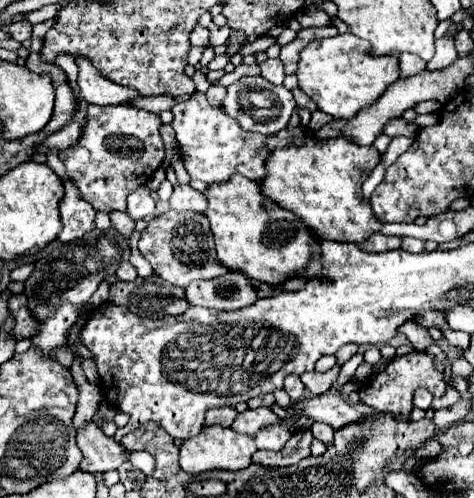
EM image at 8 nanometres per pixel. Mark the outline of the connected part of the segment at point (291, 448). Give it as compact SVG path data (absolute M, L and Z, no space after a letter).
M298 429L292 433L288 443L280 451L256 451L252 455L252 463L262 467L288 467L296 465L304 457L310 455L310 443L314 435L310 429Z

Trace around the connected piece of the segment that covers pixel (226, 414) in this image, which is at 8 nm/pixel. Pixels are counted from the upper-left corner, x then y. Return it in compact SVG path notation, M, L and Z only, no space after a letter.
M218 407L218 409L208 409L206 417L204 417L204 425L222 425L222 427L230 427L234 417L236 417L236 409L232 407Z

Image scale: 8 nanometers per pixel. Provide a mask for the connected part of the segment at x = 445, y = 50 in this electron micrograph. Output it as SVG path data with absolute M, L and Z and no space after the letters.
M438 39L436 41L436 55L432 57L432 61L428 63L426 69L430 71L440 71L444 67L448 67L450 61L454 61L458 55L456 55L456 49L454 49L454 41L452 39Z

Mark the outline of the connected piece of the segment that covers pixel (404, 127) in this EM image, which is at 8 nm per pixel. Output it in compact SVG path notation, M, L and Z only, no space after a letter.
M394 119L394 121L388 121L388 125L384 127L384 133L390 137L400 137L400 135L414 137L418 133L418 127L414 123L404 121L404 119Z

